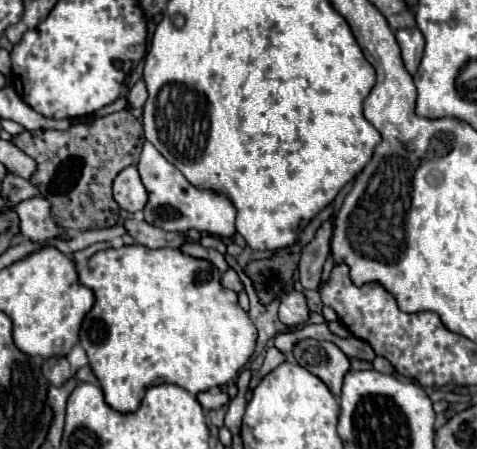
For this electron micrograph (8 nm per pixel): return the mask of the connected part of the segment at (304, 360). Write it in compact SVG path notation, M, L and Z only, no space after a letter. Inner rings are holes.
M301 339L293 347L293 357L301 367L317 375L335 397L339 397L343 377L349 371L349 359L335 343Z

